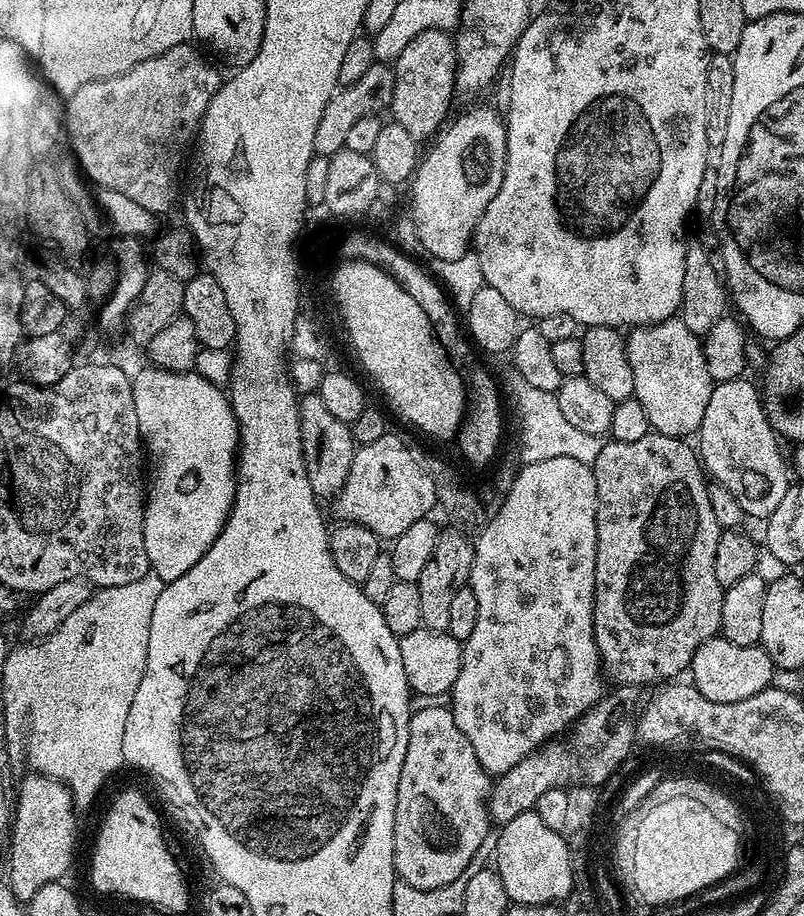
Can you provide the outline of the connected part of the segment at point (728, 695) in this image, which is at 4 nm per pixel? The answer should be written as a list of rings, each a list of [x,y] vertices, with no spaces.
[[[724,636],[710,638],[700,646],[690,669],[690,682],[702,694],[702,698],[710,698],[710,702],[742,702],[746,698],[754,698],[762,690],[773,683],[774,666],[770,662],[770,654],[759,644],[754,646],[734,646]]]

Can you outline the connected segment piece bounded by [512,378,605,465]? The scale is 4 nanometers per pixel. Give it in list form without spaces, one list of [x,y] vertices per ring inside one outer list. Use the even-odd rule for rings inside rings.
[[[519,378],[513,381],[512,396],[520,415],[520,456],[524,464],[544,462],[548,458],[574,458],[588,465],[595,462],[605,443],[601,437],[582,434],[582,430],[570,426],[558,406],[556,393],[537,390]]]

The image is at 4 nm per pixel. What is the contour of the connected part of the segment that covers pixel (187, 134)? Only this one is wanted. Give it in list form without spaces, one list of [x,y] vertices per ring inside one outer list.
[[[191,43],[179,44],[170,50],[166,50],[162,54],[158,54],[154,58],[146,58],[146,62],[138,62],[138,66],[134,66],[130,70],[126,70],[126,74],[115,76],[114,78],[104,78],[102,80],[91,80],[82,85],[73,96],[67,97],[66,107],[64,109],[64,130],[66,133],[66,144],[72,147],[71,155],[74,157],[81,173],[95,187],[109,188],[110,190],[118,190],[118,194],[126,194],[126,198],[131,198],[133,202],[138,202],[138,206],[146,206],[146,210],[163,214],[168,212],[172,207],[177,207],[178,197],[182,192],[182,180],[180,184],[180,171],[185,171],[186,160],[184,164],[184,155],[189,155],[190,149],[193,147],[194,141],[197,139],[200,123],[206,114],[206,106],[210,106],[210,100],[214,98],[214,94],[220,88],[222,83],[222,75],[203,56],[205,53],[199,47],[192,48]]]

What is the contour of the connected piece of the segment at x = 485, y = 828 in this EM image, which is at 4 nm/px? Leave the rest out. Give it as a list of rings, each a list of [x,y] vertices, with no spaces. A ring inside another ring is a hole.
[[[451,707],[420,708],[411,713],[408,722],[406,758],[402,762],[402,778],[398,778],[398,802],[394,822],[394,866],[401,881],[432,891],[446,886],[464,874],[470,860],[490,831],[488,799],[493,790],[493,777],[478,762],[470,738],[458,730]]]

